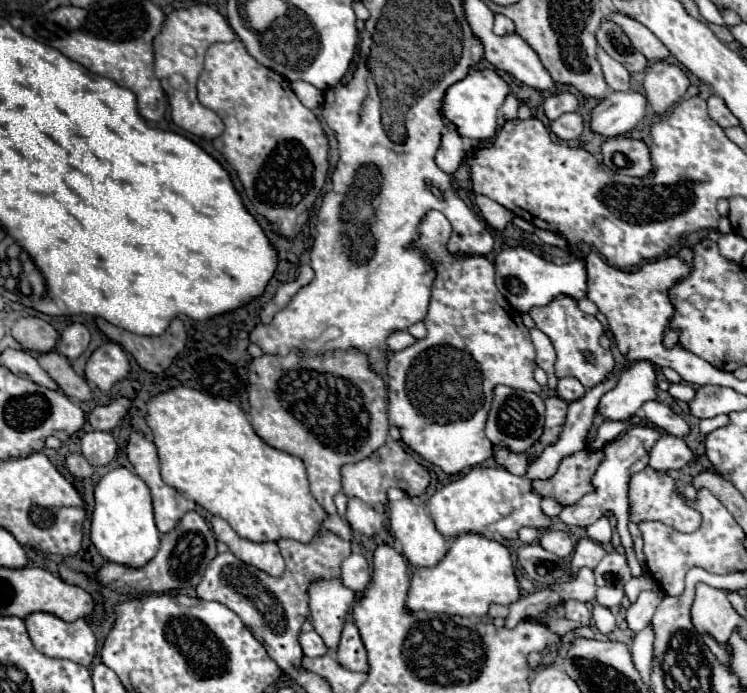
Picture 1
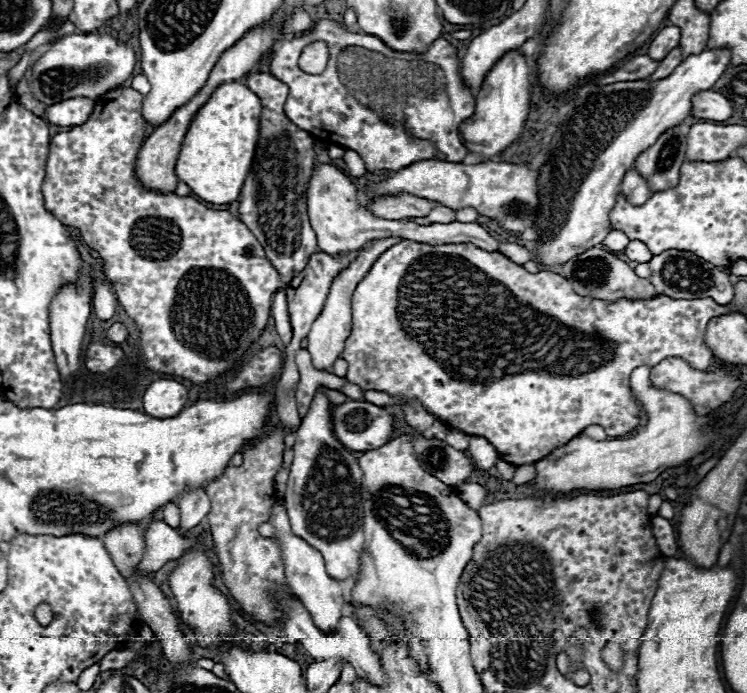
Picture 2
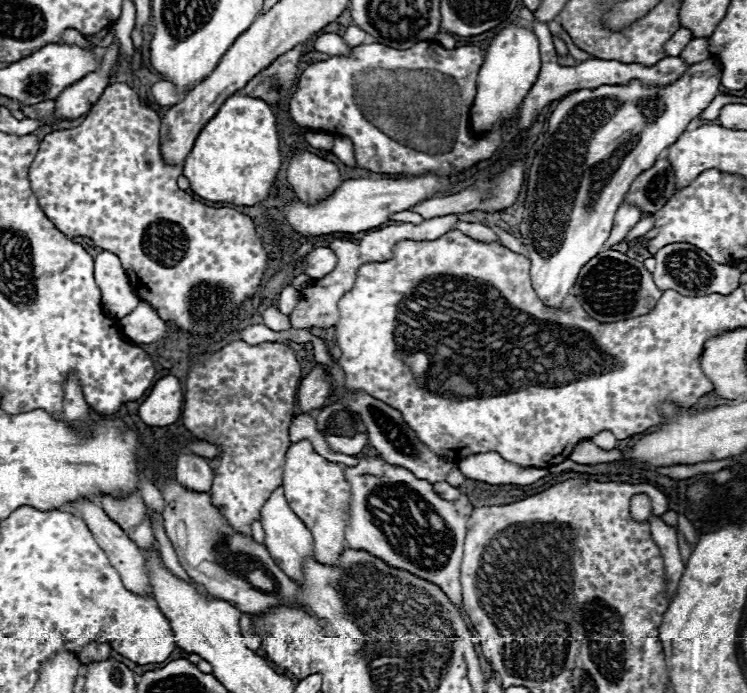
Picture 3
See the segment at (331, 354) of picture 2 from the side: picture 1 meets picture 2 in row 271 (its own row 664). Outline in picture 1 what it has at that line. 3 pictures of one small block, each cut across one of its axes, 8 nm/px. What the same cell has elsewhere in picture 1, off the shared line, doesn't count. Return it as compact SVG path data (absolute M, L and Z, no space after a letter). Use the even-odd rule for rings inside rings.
M352 620L346 622L342 630L342 638L338 644L336 660L346 666L348 670L356 672L368 672L368 658L366 658L366 648L360 638L360 632Z

